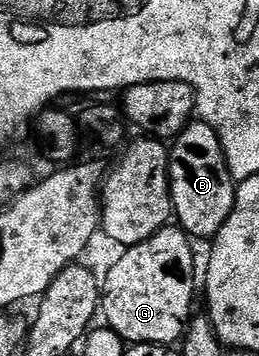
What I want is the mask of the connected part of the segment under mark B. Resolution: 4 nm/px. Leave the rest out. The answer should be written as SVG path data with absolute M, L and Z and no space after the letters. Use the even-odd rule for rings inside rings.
M193 120L171 142L168 151L168 182L172 212L179 228L192 239L216 237L218 231L222 231L222 223L226 223L232 214L237 182L230 175L218 135L203 121Z

